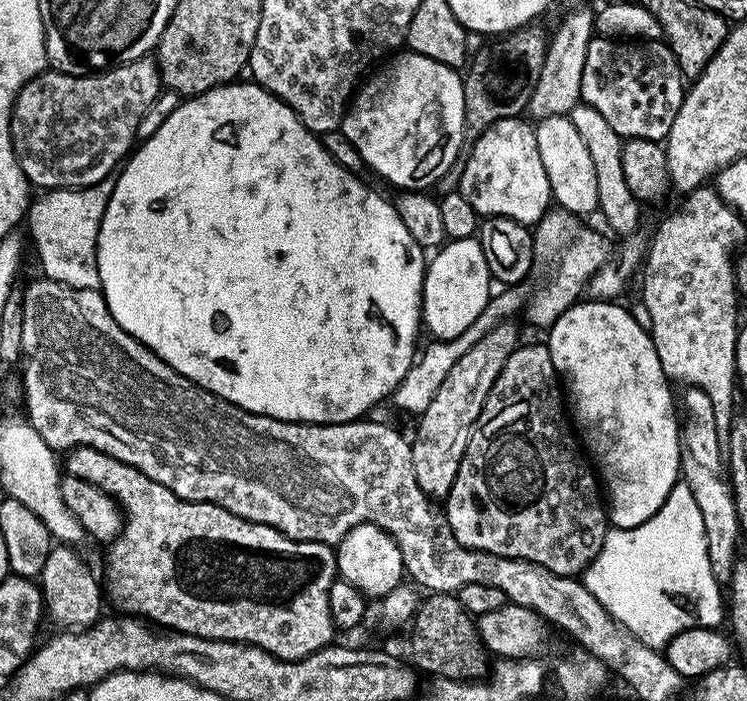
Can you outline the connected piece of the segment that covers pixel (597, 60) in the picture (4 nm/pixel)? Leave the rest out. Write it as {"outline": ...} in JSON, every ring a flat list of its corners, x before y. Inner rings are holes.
{"outline":[[597,35,590,42,590,50,586,50,586,70,582,70,580,99,598,110,598,114,614,126,621,138,663,141,670,134,670,126,674,126,674,118,684,101,686,77,680,72,674,54,667,43,652,43,656,42,625,42,620,38]]}

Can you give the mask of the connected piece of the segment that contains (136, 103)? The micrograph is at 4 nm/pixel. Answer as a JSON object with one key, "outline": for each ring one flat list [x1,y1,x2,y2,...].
{"outline":[[152,58,132,60,117,68,111,68,108,72,97,72,90,76,68,76,65,72,45,70,36,79,26,82,22,90,16,95,16,101,12,107,12,145,18,166,22,166,22,174,26,174,29,185,36,190,51,190,54,188,85,188,91,184,102,182,102,178,112,176,117,171,118,165,133,151,138,122,142,122,142,114,150,110,150,106,160,97,162,85,160,83,160,69,156,67,156,61]]}

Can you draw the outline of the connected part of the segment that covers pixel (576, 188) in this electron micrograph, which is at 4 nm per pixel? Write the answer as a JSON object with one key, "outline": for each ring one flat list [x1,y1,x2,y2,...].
{"outline":[[555,116,537,121,535,125,535,141,538,142,538,154,542,166,546,169,547,180,551,186,551,197,563,211,569,215,584,216,597,211,598,184,595,177,594,162,591,161,590,150,586,142,578,135,571,117]]}

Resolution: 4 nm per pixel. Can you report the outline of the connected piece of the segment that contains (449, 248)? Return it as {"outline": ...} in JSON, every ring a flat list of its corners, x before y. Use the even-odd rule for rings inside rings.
{"outline":[[479,239,448,240,433,256,436,257,427,261,424,270,422,324,429,337,446,341,458,338,486,309,494,292,494,281]]}

